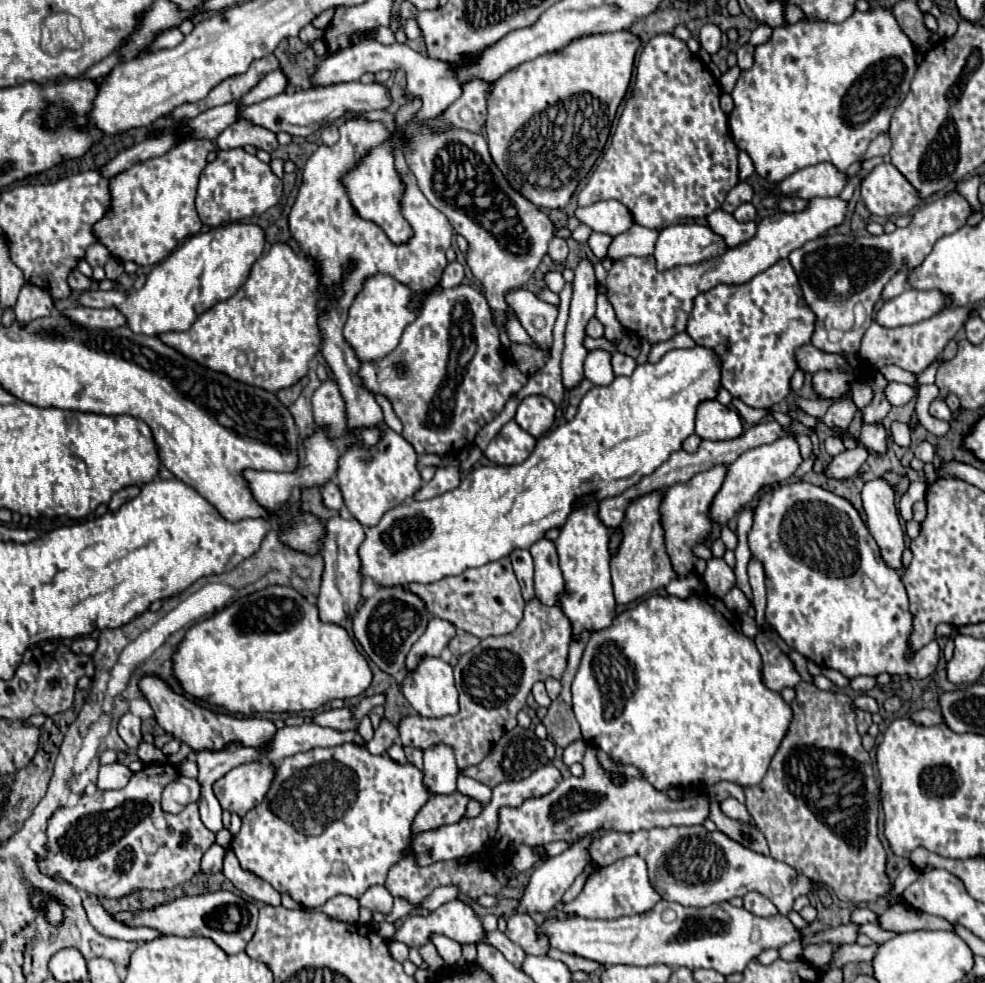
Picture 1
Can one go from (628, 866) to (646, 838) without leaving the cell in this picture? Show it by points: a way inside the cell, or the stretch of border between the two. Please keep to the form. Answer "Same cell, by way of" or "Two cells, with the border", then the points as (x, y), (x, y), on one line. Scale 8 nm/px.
Two cells, with the border (597, 866), (610, 865), (617, 861), (617, 859), (639, 855), (639, 857), (642, 857), (647, 862), (651, 885), (654, 885), (654, 888), (659, 892)

